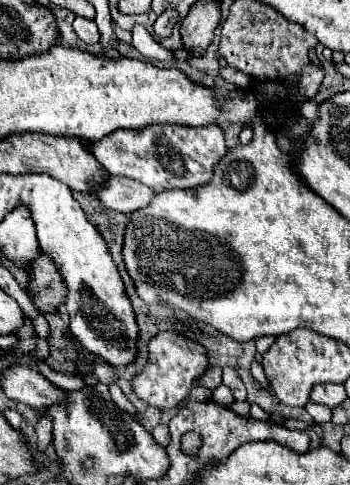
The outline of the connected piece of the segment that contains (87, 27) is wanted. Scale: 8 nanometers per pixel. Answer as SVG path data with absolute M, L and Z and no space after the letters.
M76 17L74 19L74 31L76 31L76 35L84 43L98 43L98 39L100 39L100 33L98 33L96 23L94 21L88 21L84 17Z

